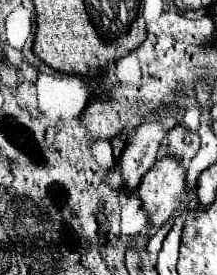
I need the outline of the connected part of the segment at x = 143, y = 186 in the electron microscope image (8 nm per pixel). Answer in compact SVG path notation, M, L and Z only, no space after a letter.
M160 156L138 186L142 206L148 210L152 228L162 226L182 204L186 170L176 156Z

